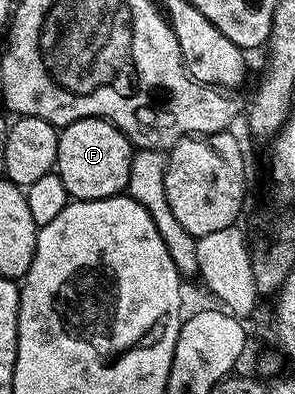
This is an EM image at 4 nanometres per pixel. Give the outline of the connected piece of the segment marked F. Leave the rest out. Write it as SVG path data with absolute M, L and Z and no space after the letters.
M81 118L64 127L57 136L55 172L66 184L82 182L94 186L101 196L117 196L128 187L134 147L125 133L105 118Z

